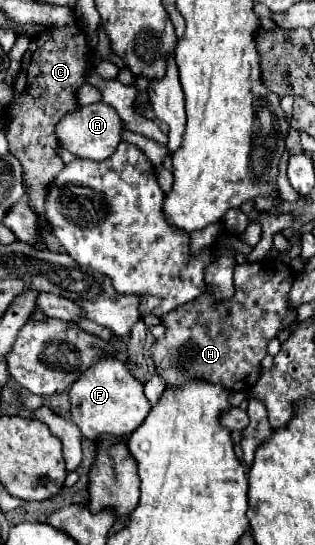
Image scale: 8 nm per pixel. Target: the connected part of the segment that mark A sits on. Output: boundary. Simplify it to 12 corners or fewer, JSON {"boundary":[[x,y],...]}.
{"boundary":[[110,105],[78,107],[56,125],[62,147],[104,161],[120,143]]}

